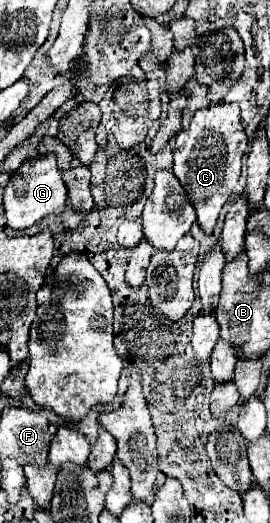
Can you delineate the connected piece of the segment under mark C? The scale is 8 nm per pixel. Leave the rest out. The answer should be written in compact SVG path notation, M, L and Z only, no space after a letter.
M211 104L195 112L189 128L175 138L173 174L181 182L197 212L197 224L205 234L211 234L221 208L229 202L241 176L241 158L247 150L247 136L241 126L237 104Z

